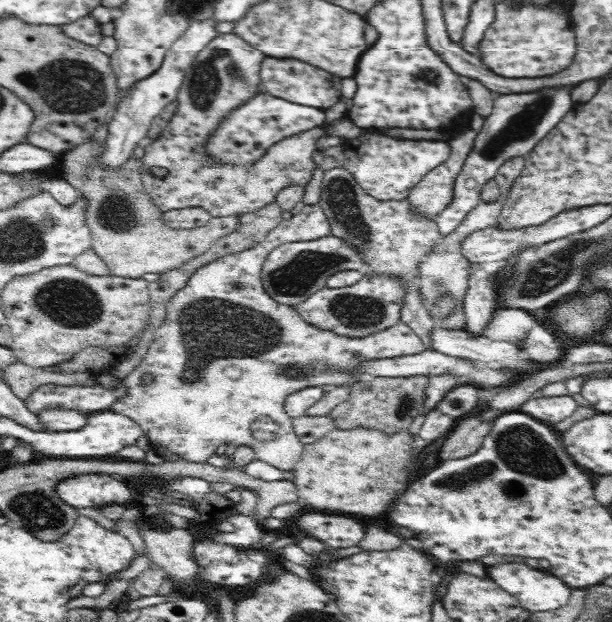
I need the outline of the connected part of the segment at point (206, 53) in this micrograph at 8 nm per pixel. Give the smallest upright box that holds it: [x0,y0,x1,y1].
[137,32,364,218]

